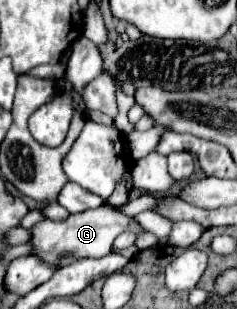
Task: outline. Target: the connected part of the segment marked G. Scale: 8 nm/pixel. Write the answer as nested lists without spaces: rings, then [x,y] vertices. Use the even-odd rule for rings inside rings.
[[[99,206],[95,210],[87,210],[81,214],[69,214],[65,220],[41,220],[31,228],[31,246],[33,246],[33,254],[37,254],[43,262],[55,266],[55,268],[63,268],[67,264],[71,264],[73,260],[79,258],[101,258],[107,256],[111,252],[113,240],[125,232],[139,232],[139,224],[129,218],[123,216],[115,206]]]

